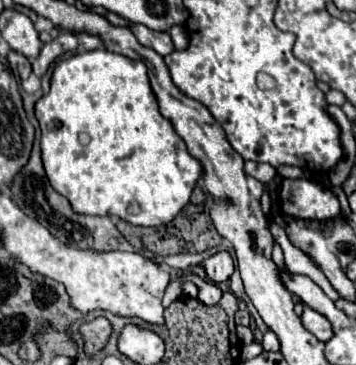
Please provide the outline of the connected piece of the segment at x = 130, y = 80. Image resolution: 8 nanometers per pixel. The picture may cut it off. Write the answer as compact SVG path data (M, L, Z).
M96 49L96 51L84 51L84 53L78 53L78 55L72 55L70 59L64 59L60 61L56 67L54 67L54 73L52 73L52 85L50 85L50 93L44 95L40 101L38 101L38 109L36 109L36 119L40 123L40 129L42 129L42 161L44 161L44 169L46 169L46 175L48 175L48 181L50 185L60 193L64 195L72 209L76 213L84 213L84 215L118 215L120 219L132 223L132 225L142 225L142 227L158 227L158 225L166 225L170 223L178 213L180 209L190 201L190 195L192 195L192 189L196 185L196 181L202 177L202 165L198 159L194 159L184 141L178 137L178 133L174 131L172 123L168 119L164 119L158 111L158 101L154 97L154 91L150 87L150 81L148 81L148 73L146 73L146 65L142 61L132 61L128 57L122 57L122 55L116 55L112 51L106 51L106 49Z

